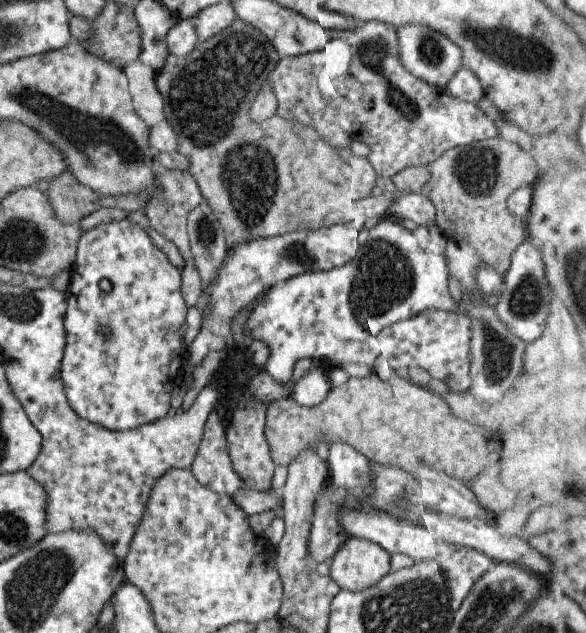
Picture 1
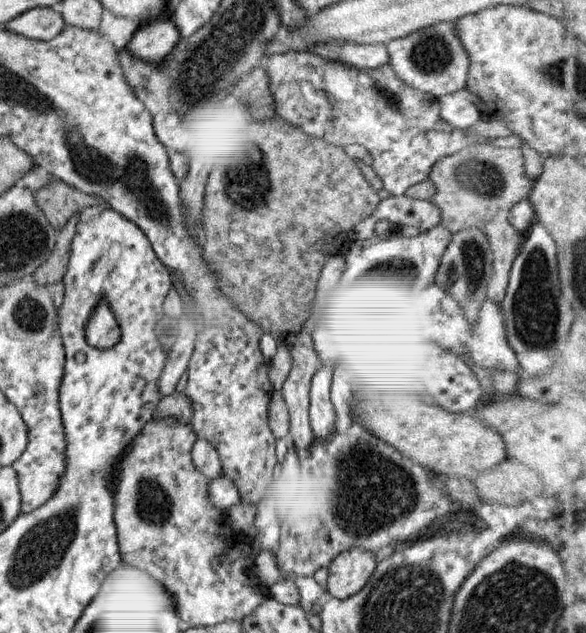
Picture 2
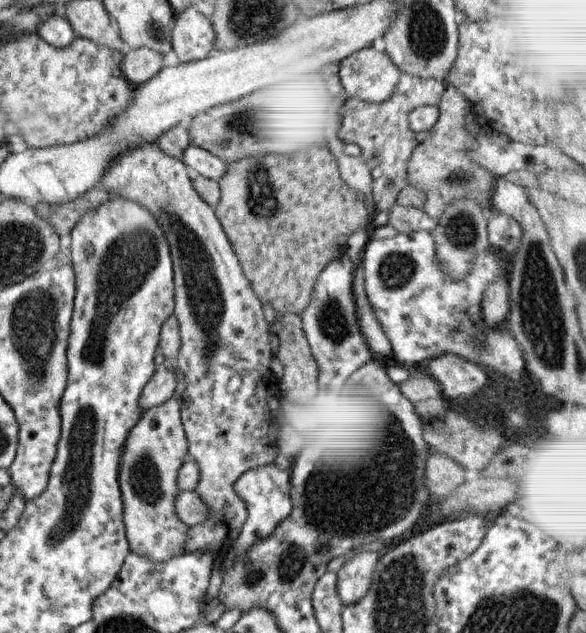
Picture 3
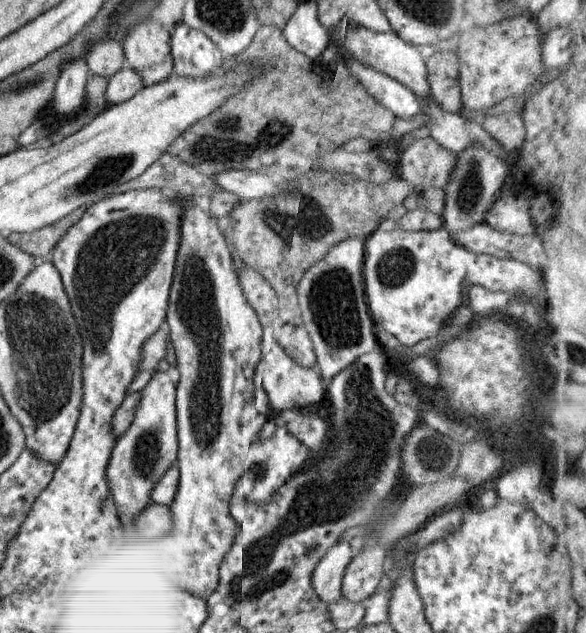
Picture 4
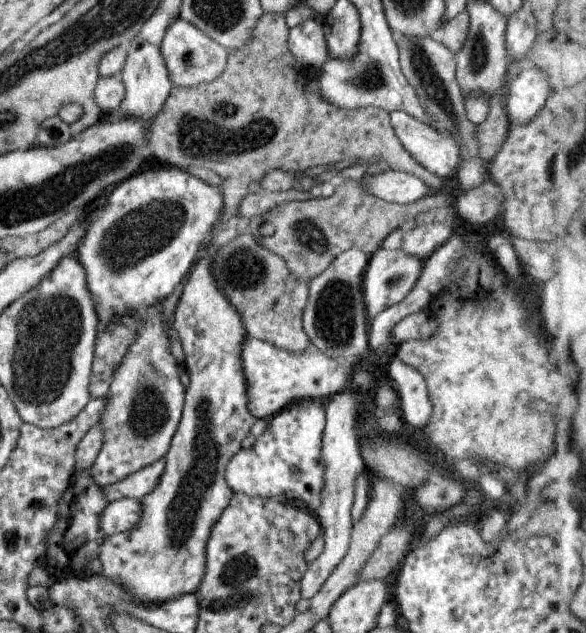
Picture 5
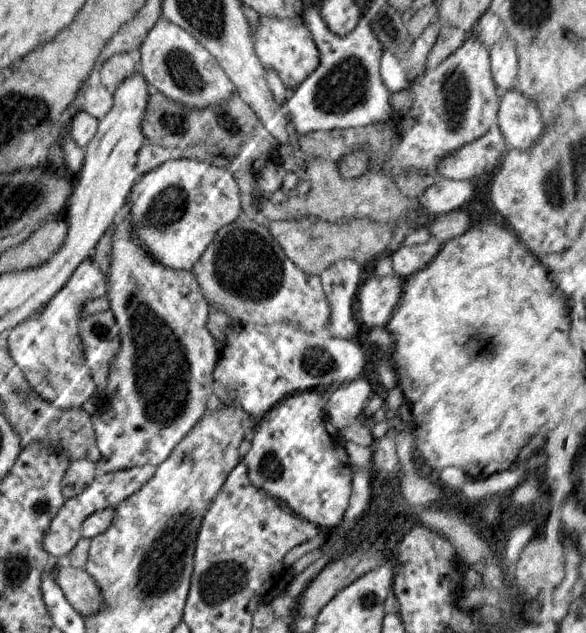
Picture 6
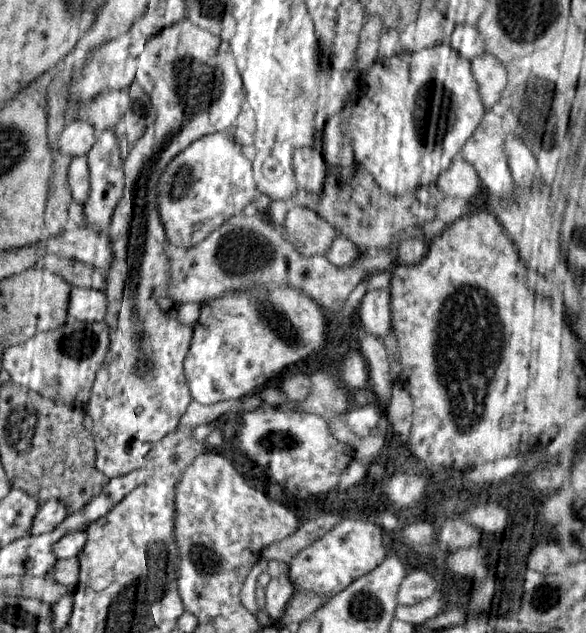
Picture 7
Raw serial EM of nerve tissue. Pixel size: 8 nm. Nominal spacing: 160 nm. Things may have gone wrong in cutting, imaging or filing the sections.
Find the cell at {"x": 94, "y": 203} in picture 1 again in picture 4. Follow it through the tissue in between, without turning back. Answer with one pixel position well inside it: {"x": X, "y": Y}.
{"x": 38, "y": 244}

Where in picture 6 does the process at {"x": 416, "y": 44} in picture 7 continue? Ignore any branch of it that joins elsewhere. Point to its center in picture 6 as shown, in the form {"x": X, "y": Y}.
{"x": 449, "y": 40}

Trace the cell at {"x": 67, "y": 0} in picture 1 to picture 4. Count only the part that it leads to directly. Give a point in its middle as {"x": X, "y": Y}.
{"x": 105, "y": 60}

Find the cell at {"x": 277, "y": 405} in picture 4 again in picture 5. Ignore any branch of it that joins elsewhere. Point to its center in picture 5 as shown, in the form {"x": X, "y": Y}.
{"x": 275, "y": 379}

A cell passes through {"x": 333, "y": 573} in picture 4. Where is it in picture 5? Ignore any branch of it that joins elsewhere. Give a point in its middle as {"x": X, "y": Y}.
{"x": 340, "y": 453}

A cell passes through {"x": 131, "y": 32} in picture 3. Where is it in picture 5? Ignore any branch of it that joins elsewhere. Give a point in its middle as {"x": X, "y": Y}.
{"x": 146, "y": 82}

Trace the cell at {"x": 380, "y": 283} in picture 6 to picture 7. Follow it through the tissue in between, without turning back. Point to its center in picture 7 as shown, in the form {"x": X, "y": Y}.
{"x": 374, "y": 311}

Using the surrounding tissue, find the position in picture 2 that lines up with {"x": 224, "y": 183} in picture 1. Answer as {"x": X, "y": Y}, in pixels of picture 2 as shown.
{"x": 209, "y": 172}

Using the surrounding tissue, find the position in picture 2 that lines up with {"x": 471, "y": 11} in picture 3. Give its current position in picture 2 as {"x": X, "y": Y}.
{"x": 485, "y": 14}

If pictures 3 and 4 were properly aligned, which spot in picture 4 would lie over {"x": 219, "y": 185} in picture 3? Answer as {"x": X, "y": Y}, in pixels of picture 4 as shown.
{"x": 222, "y": 188}

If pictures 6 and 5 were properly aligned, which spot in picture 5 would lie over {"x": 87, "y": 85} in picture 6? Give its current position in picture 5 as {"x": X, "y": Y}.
{"x": 88, "y": 92}

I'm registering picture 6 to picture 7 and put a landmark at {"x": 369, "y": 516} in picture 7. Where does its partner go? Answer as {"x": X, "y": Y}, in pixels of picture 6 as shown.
{"x": 372, "y": 515}

